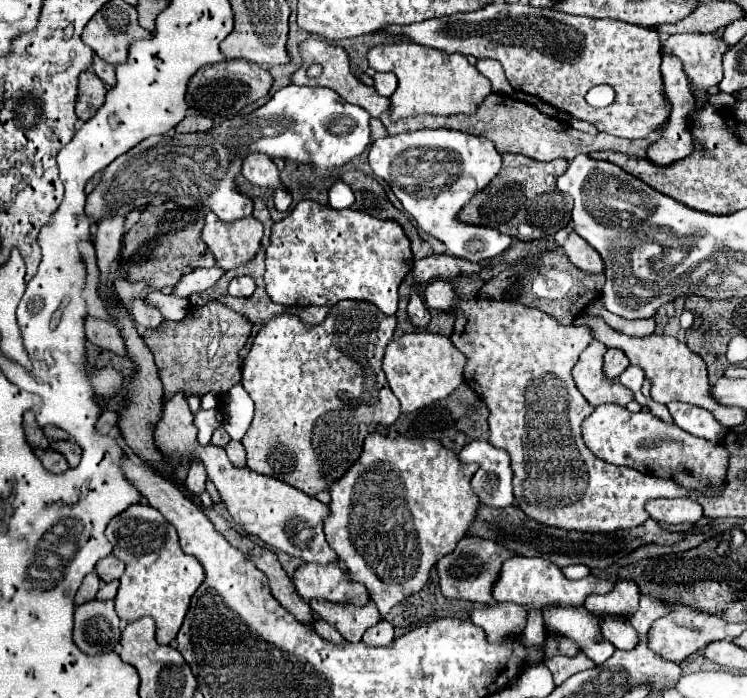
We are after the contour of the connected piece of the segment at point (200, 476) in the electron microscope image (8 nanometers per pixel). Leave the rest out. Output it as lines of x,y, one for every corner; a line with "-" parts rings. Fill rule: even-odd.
193,464
189,468
189,474
187,474
187,480
185,480
185,490
193,496
201,496
205,492
205,480
207,480
207,474
205,474
205,468
201,464

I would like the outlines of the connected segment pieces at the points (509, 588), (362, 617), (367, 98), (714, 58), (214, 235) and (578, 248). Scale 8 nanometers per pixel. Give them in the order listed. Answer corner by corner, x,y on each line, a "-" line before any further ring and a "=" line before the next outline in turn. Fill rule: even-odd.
513,556
505,560
497,582
493,584
495,602
513,602
521,604
525,610
543,610
549,606
581,606
589,594
605,594
613,588
613,582
587,576
581,580
569,580
561,568
553,566
545,558
525,558
=
313,600
309,602
313,612
317,612
325,622
335,626
335,630
347,640
347,642
361,642
361,636
367,628
375,626
381,616
373,602
367,606
355,606
355,604
331,604
325,600
=
307,38
299,44
299,54
303,58
301,62
301,68
291,76
291,82
293,84
305,84
305,86
325,86
325,88
331,88
335,90
341,98
345,98
349,104
357,104
361,108
365,108
371,116
379,118
381,112
385,112
389,108
389,98
383,98
379,96
371,86
365,86
361,80
357,80
351,72
351,62
349,62
349,54
345,52
345,48
339,48
339,46
333,46
333,44
327,44
323,40
315,40
315,38
-
311,64
321,64
323,66
323,72
317,76
317,78
309,78
305,74
307,66
=
689,32
689,34
671,34
665,42
663,42
663,50
669,56
677,56
683,64
683,72
689,78
691,90
695,100
709,100
707,88
711,88
713,84
719,84
723,78
723,70
721,70
721,54
727,50
727,44
723,42
723,38
715,32
715,34
703,34
703,32
=
209,212
205,216
201,238
213,252
217,260
215,266
231,270
253,260
263,238
263,224
253,216
233,224
223,224
215,214
=
575,232
569,234
567,242
563,244
563,250
577,268
585,272
597,272
597,274
605,272
603,266
605,262
601,260
601,254
595,248
589,248
589,244
585,244
585,240
581,240
581,236
577,236

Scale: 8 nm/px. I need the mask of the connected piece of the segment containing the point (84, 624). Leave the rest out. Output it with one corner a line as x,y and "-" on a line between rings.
91,600
75,608
73,642
89,656
119,650
121,628
113,602

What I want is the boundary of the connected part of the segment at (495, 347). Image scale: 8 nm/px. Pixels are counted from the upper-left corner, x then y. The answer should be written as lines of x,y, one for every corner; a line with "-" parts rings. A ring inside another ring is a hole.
461,300
455,308
457,320
451,334
453,344
467,356
465,382
489,408
489,444
507,450
513,468
513,490
519,508
545,526
577,530
577,532
615,532
643,524
649,514
645,504
653,498
691,496
689,488
681,488
675,480
655,478
637,470
615,466
599,460
589,452
581,438
581,422
593,412
577,390
571,368
579,354
593,342
593,330
585,326
561,326
557,320
537,308
513,302
493,300

